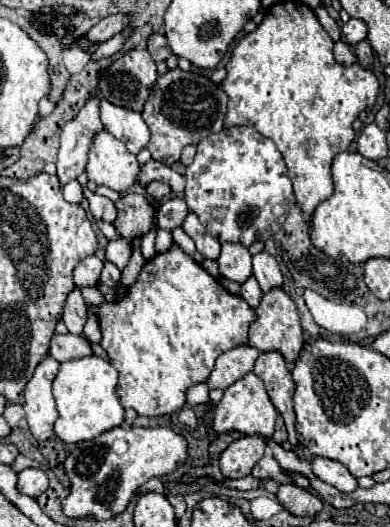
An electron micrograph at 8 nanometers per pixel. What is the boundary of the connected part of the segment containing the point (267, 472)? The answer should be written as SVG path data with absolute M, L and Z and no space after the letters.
M268 453L264 455L264 459L260 459L260 461L256 463L252 475L258 477L258 479L274 479L278 485L282 485L282 483L294 483L292 477L286 475L286 471L284 471L284 469L274 461L274 457L268 455Z

